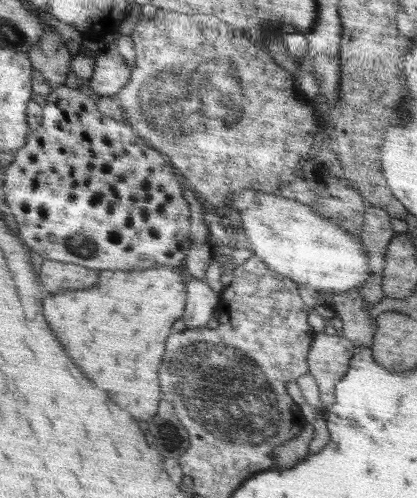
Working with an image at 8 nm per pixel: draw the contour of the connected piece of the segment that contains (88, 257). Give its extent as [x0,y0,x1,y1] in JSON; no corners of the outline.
[3,85,193,271]

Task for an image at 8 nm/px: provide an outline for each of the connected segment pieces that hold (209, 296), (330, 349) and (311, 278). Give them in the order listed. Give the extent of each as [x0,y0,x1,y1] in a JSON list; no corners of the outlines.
[[181,277,219,329],[307,333,354,406],[227,188,370,294]]

